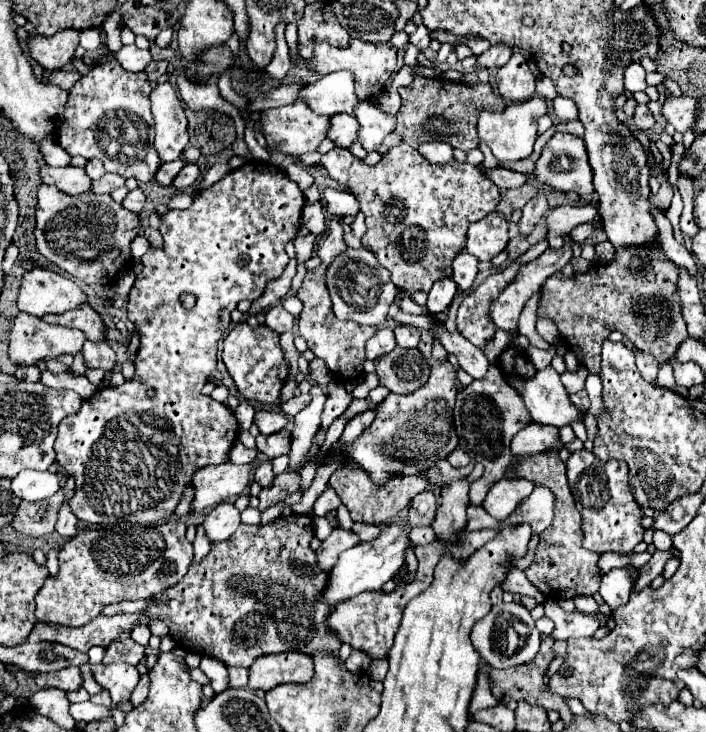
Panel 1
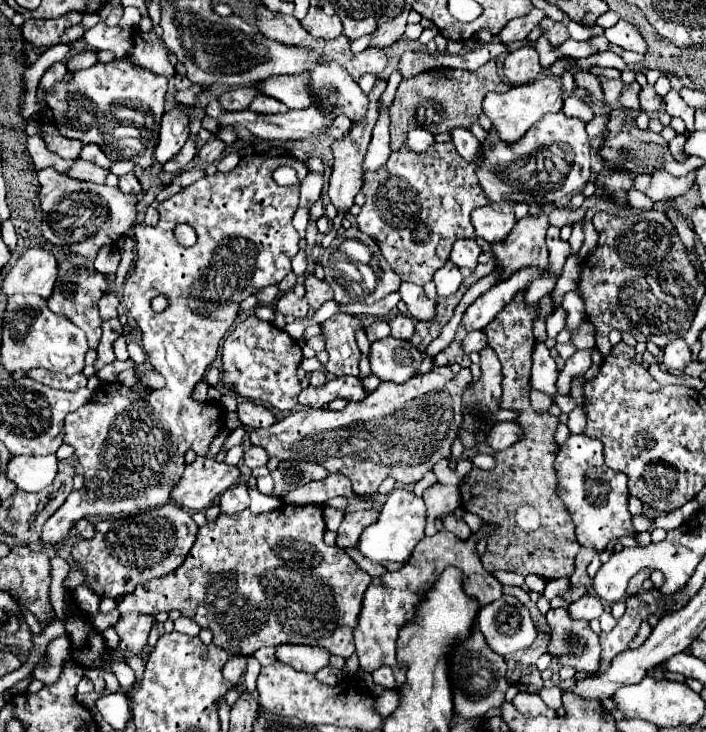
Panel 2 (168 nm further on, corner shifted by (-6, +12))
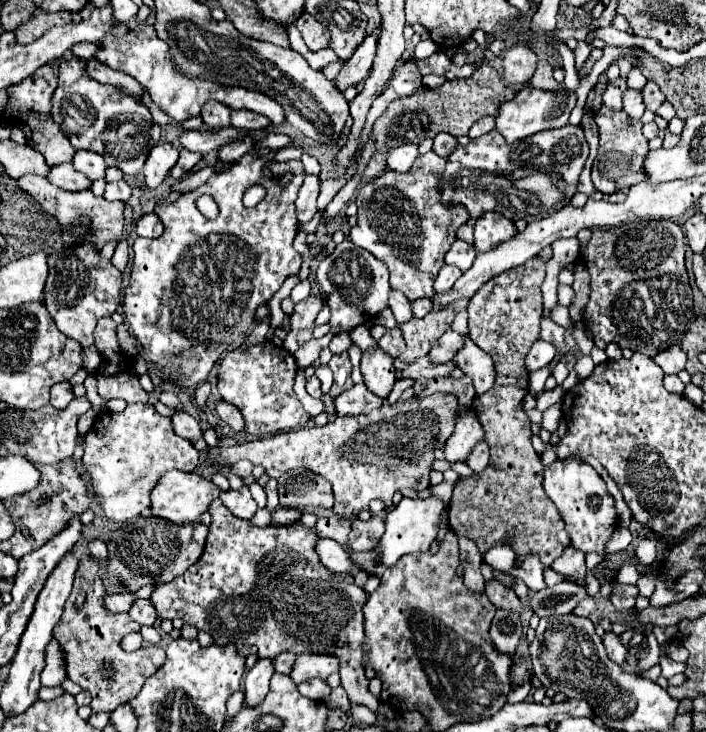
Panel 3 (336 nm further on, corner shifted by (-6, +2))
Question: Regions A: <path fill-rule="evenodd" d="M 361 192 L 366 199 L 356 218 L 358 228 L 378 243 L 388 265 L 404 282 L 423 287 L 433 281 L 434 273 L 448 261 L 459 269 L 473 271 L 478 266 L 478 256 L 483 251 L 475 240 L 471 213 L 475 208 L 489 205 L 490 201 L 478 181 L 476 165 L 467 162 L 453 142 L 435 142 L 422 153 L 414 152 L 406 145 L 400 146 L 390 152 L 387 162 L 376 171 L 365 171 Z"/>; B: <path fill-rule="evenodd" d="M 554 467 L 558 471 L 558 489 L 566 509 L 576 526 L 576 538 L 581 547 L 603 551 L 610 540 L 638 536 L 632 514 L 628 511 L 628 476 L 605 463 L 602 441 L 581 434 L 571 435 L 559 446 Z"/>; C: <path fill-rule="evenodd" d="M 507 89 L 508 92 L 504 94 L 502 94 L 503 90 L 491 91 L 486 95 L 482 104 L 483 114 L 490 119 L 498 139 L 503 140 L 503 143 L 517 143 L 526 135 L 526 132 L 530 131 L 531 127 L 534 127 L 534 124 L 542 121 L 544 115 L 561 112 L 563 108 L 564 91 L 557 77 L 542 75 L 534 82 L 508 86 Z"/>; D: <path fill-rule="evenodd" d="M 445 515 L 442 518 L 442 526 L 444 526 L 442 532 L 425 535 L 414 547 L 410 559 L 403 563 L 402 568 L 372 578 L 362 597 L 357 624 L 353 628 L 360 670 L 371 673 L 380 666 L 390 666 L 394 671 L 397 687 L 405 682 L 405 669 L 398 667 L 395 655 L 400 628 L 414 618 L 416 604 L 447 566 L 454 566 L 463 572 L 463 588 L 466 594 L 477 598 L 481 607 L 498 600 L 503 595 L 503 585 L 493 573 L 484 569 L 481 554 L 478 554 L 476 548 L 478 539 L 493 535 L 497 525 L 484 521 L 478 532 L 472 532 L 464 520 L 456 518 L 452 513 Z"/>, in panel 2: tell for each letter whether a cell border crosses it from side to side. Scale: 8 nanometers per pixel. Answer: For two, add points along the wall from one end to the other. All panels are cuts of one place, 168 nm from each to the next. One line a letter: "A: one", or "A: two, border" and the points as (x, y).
A: two, border (474, 237), (458, 239), (452, 245), (449, 260)
B: one
C: one
D: two, border (443, 530), (452, 531), (463, 538), (472, 532)

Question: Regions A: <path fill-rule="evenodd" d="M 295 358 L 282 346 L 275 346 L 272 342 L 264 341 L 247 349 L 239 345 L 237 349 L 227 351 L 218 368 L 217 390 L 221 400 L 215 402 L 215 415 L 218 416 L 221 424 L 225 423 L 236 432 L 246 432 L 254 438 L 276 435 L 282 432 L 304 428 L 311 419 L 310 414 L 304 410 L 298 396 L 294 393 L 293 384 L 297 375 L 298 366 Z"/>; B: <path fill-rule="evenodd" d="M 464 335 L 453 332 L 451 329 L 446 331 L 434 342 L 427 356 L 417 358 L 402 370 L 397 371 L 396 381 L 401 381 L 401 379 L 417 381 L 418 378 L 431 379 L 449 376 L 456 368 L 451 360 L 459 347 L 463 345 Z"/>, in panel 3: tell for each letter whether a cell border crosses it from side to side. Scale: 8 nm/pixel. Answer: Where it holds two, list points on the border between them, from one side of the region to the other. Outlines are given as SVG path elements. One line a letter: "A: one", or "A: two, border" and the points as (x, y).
A: two, border (221, 400), (224, 399), (232, 404), (241, 413), (243, 430)
B: two, border (427, 356), (435, 364), (450, 362)

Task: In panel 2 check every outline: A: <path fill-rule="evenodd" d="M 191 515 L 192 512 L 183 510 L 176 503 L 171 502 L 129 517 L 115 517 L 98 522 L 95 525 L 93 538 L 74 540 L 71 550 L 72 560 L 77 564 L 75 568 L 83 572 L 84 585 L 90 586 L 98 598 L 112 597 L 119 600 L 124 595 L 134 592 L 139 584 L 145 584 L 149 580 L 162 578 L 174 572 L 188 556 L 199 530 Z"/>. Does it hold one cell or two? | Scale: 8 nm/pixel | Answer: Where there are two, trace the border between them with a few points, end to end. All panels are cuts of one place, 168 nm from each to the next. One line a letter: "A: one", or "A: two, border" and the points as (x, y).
A: one

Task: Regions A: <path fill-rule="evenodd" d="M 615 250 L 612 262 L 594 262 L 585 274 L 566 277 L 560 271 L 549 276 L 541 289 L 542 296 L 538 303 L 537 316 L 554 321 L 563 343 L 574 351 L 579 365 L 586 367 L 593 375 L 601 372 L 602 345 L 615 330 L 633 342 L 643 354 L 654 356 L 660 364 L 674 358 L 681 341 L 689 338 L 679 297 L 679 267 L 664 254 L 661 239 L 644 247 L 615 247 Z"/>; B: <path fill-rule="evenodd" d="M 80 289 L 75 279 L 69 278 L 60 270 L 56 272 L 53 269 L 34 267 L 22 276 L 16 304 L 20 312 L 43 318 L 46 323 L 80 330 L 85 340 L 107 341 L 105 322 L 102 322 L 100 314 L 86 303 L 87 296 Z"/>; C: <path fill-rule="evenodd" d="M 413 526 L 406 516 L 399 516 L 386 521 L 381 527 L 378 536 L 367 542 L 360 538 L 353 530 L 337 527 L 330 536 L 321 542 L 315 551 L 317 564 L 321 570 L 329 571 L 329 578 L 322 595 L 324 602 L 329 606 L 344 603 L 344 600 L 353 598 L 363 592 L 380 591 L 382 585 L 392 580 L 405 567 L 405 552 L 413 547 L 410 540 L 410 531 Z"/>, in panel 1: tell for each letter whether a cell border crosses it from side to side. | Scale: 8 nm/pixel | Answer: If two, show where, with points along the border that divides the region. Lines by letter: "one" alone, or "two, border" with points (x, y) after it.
A: one
B: two, border (85, 303), (78, 307), (67, 309), (62, 313), (50, 313), (42, 317)
C: two, border (360, 543), (346, 549), (337, 558), (329, 571)

